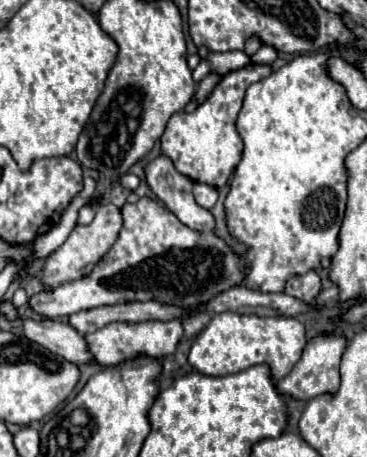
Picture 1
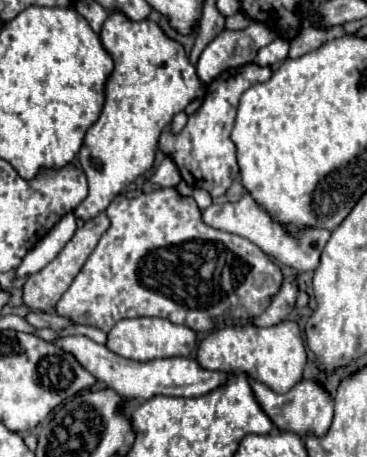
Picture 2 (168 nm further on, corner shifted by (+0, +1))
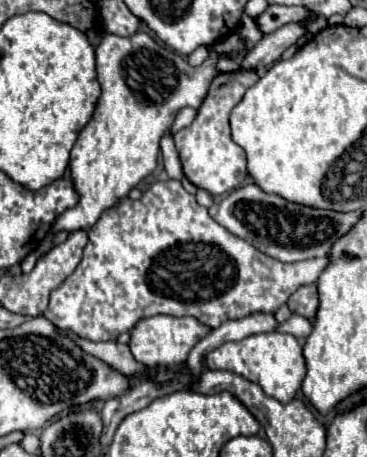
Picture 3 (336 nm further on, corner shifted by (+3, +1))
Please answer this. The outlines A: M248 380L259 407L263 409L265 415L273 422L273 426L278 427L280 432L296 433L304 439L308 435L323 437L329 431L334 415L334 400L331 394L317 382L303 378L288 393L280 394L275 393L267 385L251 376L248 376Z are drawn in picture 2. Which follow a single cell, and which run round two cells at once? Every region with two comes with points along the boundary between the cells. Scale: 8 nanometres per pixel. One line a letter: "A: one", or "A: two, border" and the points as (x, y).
A: one

